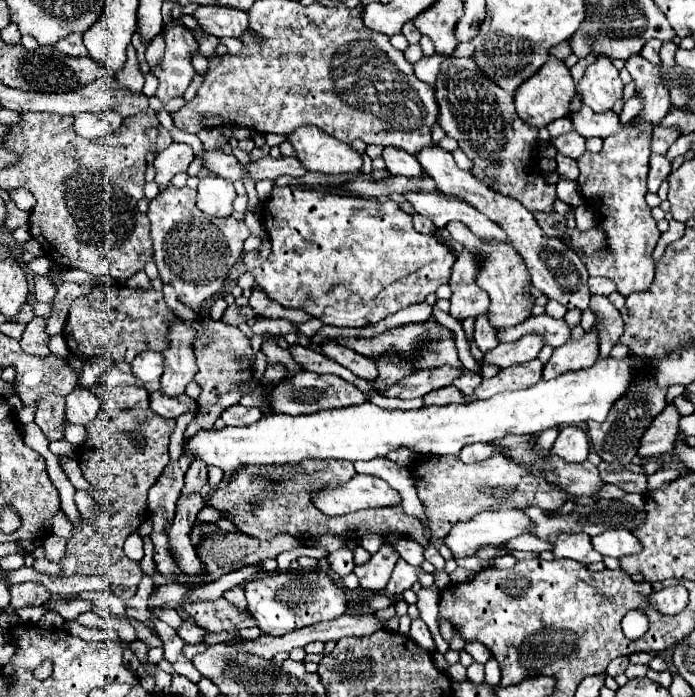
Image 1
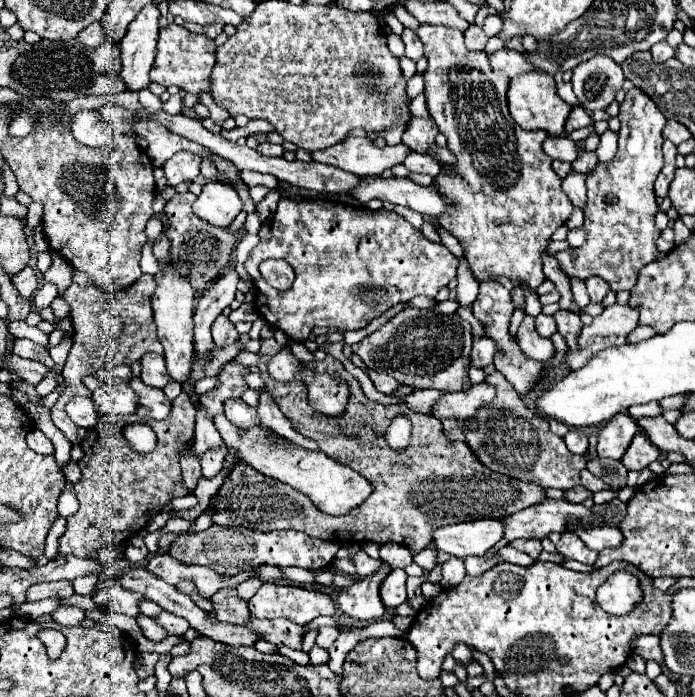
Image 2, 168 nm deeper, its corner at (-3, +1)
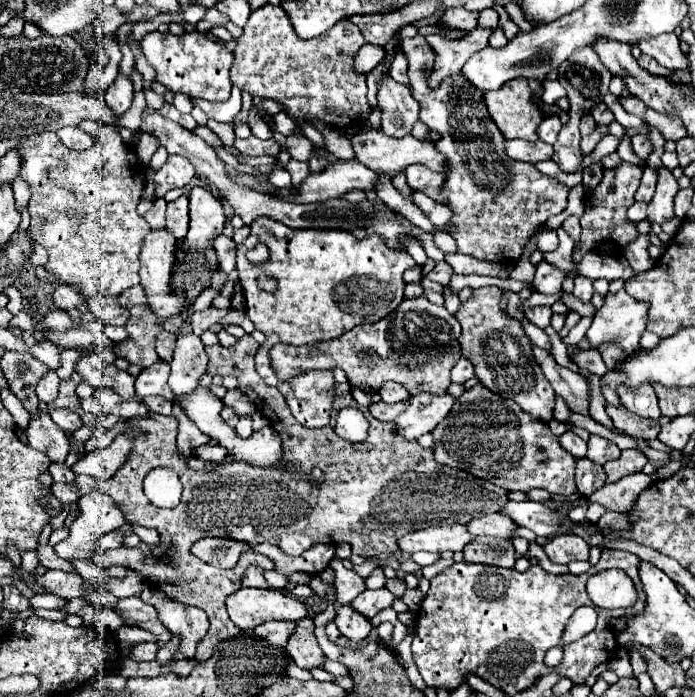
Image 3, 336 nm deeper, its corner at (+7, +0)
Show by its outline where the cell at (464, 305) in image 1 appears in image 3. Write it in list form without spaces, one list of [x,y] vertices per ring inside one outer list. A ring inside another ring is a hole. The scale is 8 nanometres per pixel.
[[[479,287],[465,303],[461,303],[459,311],[455,313],[457,321],[461,323],[461,355],[473,363],[475,377],[481,385],[485,385],[493,393],[499,393],[501,397],[513,399],[523,411],[531,413],[533,417],[551,421],[555,405],[553,387],[545,379],[533,355],[533,343],[525,335],[521,323],[501,313],[501,293],[503,291],[499,287]]]

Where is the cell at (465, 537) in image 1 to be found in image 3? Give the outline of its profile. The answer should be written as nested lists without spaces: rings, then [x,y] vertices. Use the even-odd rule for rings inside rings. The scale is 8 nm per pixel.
[[[435,525],[421,531],[407,533],[397,541],[399,549],[403,553],[415,553],[415,551],[431,551],[431,553],[443,553],[443,551],[461,551],[469,541],[473,541],[473,535],[465,529],[465,525]]]

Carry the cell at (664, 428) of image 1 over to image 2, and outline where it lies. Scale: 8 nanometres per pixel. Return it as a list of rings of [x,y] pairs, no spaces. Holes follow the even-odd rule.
[[[637,432],[621,462],[625,464],[627,470],[643,470],[649,462],[659,460],[659,454],[661,450],[655,444],[651,444],[649,436],[643,432]]]

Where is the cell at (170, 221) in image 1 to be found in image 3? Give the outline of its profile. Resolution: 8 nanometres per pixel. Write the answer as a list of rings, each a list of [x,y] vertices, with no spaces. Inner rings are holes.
[[[181,195],[179,199],[167,205],[167,229],[181,239],[187,233],[187,225],[189,225],[189,199],[187,195]]]

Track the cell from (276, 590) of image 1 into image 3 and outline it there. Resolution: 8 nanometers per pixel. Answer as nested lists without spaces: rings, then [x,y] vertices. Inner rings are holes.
[[[241,587],[227,597],[227,615],[243,631],[255,629],[267,621],[299,621],[307,617],[307,607],[277,589]]]

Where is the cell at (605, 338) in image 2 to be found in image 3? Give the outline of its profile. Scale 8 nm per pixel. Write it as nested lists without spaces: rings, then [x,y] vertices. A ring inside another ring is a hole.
[[[625,289],[607,293],[603,307],[595,313],[593,325],[587,331],[589,343],[597,349],[605,341],[615,341],[625,351],[637,351],[647,325],[647,311],[649,303],[637,301]]]

